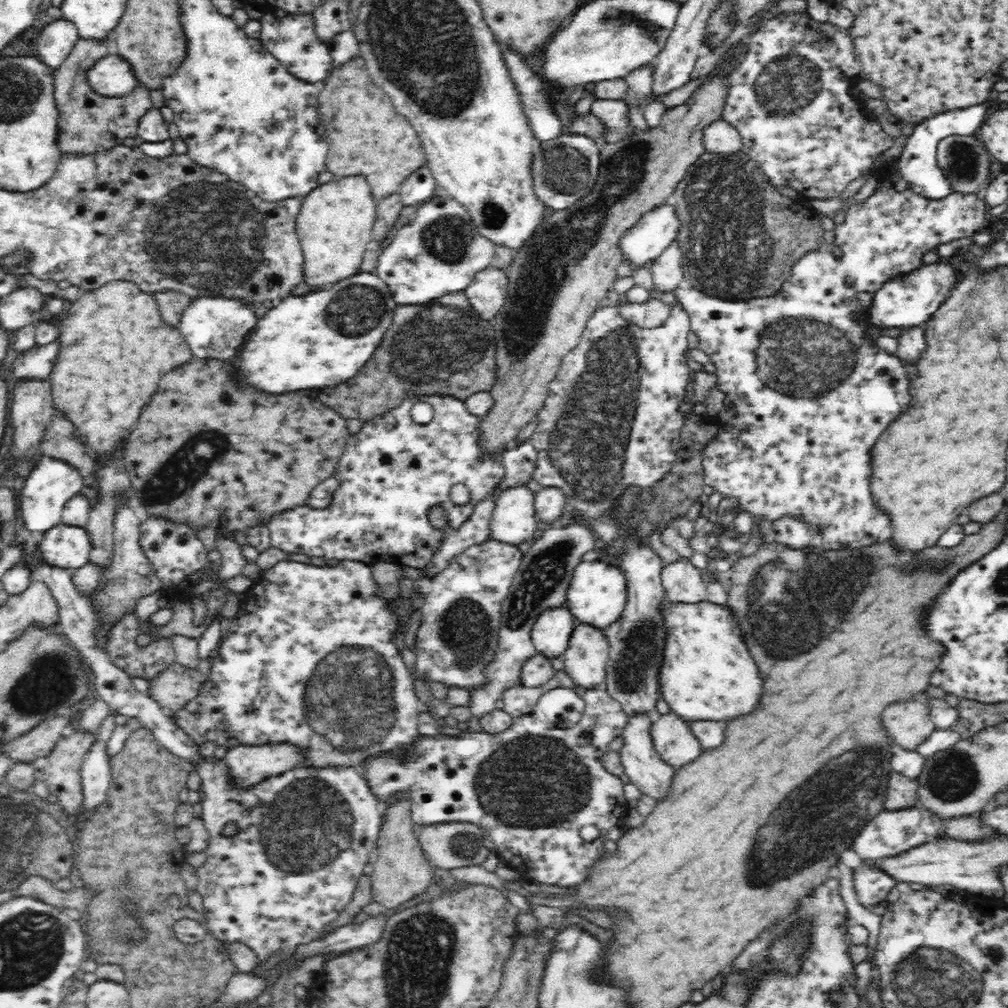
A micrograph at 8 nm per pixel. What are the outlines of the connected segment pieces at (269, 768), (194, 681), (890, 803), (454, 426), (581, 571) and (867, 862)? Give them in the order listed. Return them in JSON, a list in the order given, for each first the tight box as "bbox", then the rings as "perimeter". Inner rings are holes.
[{"bbox":[223,744,298,792],"perimeter":[[[264,744],[264,746],[259,747],[235,746],[226,752],[223,762],[227,774],[225,786],[233,792],[246,792],[246,790],[252,790],[256,784],[260,784],[264,779],[294,768],[298,760],[292,747],[282,747],[280,744]]]},{"bbox":[151,661,207,709],"perimeter":[[[175,661],[151,681],[152,696],[162,708],[175,709],[198,696],[207,680],[198,668]]]},{"bbox":[885,770,920,810],"perimeter":[[[894,770],[888,779],[885,808],[888,810],[903,809],[920,803],[920,785],[904,774]]]},{"bbox":[266,395,503,568],"perimeter":[[[432,395],[430,396],[430,400],[428,400],[428,396],[422,396],[422,398],[424,398],[424,402],[428,402],[428,404],[432,406],[433,410],[432,418],[430,418],[430,422],[426,422],[426,424],[414,422],[414,418],[412,418],[412,406],[414,406],[414,403],[416,403],[417,400],[410,399],[404,399],[392,410],[385,412],[384,415],[381,415],[372,421],[364,422],[362,430],[348,438],[348,445],[336,465],[333,476],[339,481],[339,484],[338,488],[336,488],[332,494],[330,504],[324,506],[324,508],[313,508],[309,504],[306,504],[273,516],[272,520],[270,520],[266,526],[269,530],[269,546],[275,546],[284,552],[292,554],[304,553],[308,556],[319,556],[326,559],[359,560],[368,563],[369,565],[371,565],[373,561],[389,561],[394,564],[399,564],[400,566],[407,565],[412,568],[423,567],[424,563],[431,557],[437,544],[441,543],[443,537],[441,528],[436,529],[435,526],[432,526],[430,514],[432,514],[434,510],[443,512],[443,524],[450,528],[456,528],[460,523],[463,523],[468,514],[471,513],[473,502],[479,501],[479,498],[483,497],[498,482],[498,479],[503,475],[503,468],[501,467],[501,464],[499,464],[499,454],[496,454],[496,456],[490,460],[479,460],[476,433],[478,420],[480,420],[480,418],[468,412],[462,399],[458,399],[452,395]],[[454,484],[466,485],[470,494],[470,502],[468,504],[458,505],[450,501],[450,488],[452,488]]]},{"bbox":[566,560,627,631],"perimeter":[[[612,560],[584,561],[576,568],[572,584],[567,590],[566,608],[578,624],[584,622],[584,624],[590,624],[590,627],[602,631],[615,624],[620,616],[623,616],[627,598],[627,580]]]},{"bbox":[851,857,900,908],"perimeter":[[[860,857],[858,864],[851,869],[854,888],[866,907],[871,908],[872,904],[890,896],[889,892],[900,883],[894,875],[872,859]]]}]

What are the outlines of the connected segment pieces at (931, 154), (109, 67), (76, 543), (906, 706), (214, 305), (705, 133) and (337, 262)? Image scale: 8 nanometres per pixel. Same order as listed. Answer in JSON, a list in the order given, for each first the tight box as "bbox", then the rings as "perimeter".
[{"bbox":[894,102,995,200],"perimeter":[[[987,102],[964,108],[951,108],[934,113],[915,123],[912,134],[907,138],[904,151],[894,163],[894,168],[898,171],[898,177],[910,192],[927,200],[939,200],[945,198],[948,194],[952,194],[951,190],[949,190],[948,181],[944,179],[944,174],[936,165],[936,142],[942,136],[948,136],[948,134],[978,133],[979,126],[995,104]]]},{"bbox":[90,55,144,98],"perimeter":[[[108,55],[100,59],[90,72],[92,87],[111,98],[124,98],[136,88],[144,87],[132,66],[120,55]]]},{"bbox":[36,525,91,570],"perimeter":[[[58,525],[36,544],[38,566],[74,570],[89,563],[91,540],[85,528]]]},{"bbox":[884,690,935,750],"perimeter":[[[928,690],[914,693],[906,700],[892,702],[884,712],[884,724],[888,726],[894,744],[905,750],[915,750],[932,731],[935,723],[930,717],[932,694]]]},{"bbox":[178,297,258,360],"perimeter":[[[198,297],[192,299],[190,306],[184,310],[182,320],[178,324],[178,332],[190,346],[194,357],[220,357],[230,360],[238,357],[248,336],[256,328],[256,322],[258,322],[256,314],[243,301]]]},{"bbox":[702,119,741,154],"perimeter":[[[716,119],[702,128],[702,147],[705,152],[728,154],[738,152],[741,141],[736,130],[728,122]]]},{"bbox":[294,173,376,288],"perimeter":[[[353,173],[318,183],[300,198],[294,229],[304,251],[306,283],[314,288],[320,288],[322,284],[328,286],[359,272],[376,218],[376,199],[370,188],[368,179]]]}]

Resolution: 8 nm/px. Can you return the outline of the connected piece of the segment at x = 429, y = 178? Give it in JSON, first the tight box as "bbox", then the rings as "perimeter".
{"bbox":[399,162,439,206],"perimeter":[[[427,162],[418,166],[408,178],[404,179],[399,186],[401,200],[405,206],[423,203],[426,199],[434,196],[434,190],[439,188],[433,171]]]}

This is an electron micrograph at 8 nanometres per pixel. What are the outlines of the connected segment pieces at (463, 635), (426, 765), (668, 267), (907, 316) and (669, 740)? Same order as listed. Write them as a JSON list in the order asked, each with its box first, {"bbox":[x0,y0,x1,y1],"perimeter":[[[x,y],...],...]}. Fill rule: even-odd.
[{"bbox":[412,539,522,691],"perimeter":[[[488,539],[473,544],[453,556],[448,566],[434,580],[431,590],[421,599],[422,624],[414,638],[412,672],[426,686],[442,684],[444,688],[464,688],[471,691],[488,689],[493,682],[487,673],[500,649],[500,630],[503,624],[503,600],[511,590],[522,556],[522,547]]]},{"bbox":[365,671,630,888],"perimeter":[[[565,671],[555,672],[546,684],[536,687],[522,683],[510,686],[502,691],[500,698],[503,709],[514,717],[510,728],[497,733],[468,730],[457,736],[443,736],[440,739],[422,736],[416,746],[416,760],[412,764],[376,759],[365,768],[365,774],[381,800],[386,799],[391,792],[407,788],[412,797],[412,820],[419,825],[462,821],[481,826],[486,838],[494,842],[501,862],[513,868],[522,881],[570,888],[583,885],[598,870],[598,864],[608,858],[604,844],[608,840],[610,828],[622,824],[629,811],[624,782],[618,775],[606,770],[604,756],[610,752],[610,744],[626,734],[630,715],[605,687],[580,689]],[[560,687],[574,690],[585,702],[584,716],[569,729],[542,722],[534,712],[542,694]],[[590,825],[598,828],[598,836],[594,840],[584,840],[580,830]]]},{"bbox":[648,234,684,292],"perimeter":[[[676,234],[676,237],[661,250],[661,253],[648,266],[652,272],[656,290],[671,292],[676,285],[684,281],[683,249]]]},{"bbox":[857,260,954,331],"perimeter":[[[942,260],[935,264],[924,264],[919,270],[914,270],[908,275],[899,276],[882,284],[882,288],[872,293],[870,306],[857,315],[858,321],[864,323],[867,330],[883,331],[888,330],[888,328],[898,327],[903,329],[922,326],[950,294],[950,291],[954,288],[954,282],[954,266],[949,266]]]},{"bbox":[651,712,702,768],"perimeter":[[[676,712],[656,714],[651,731],[656,749],[670,765],[680,768],[682,764],[694,762],[702,754],[690,720],[684,720]]]}]

